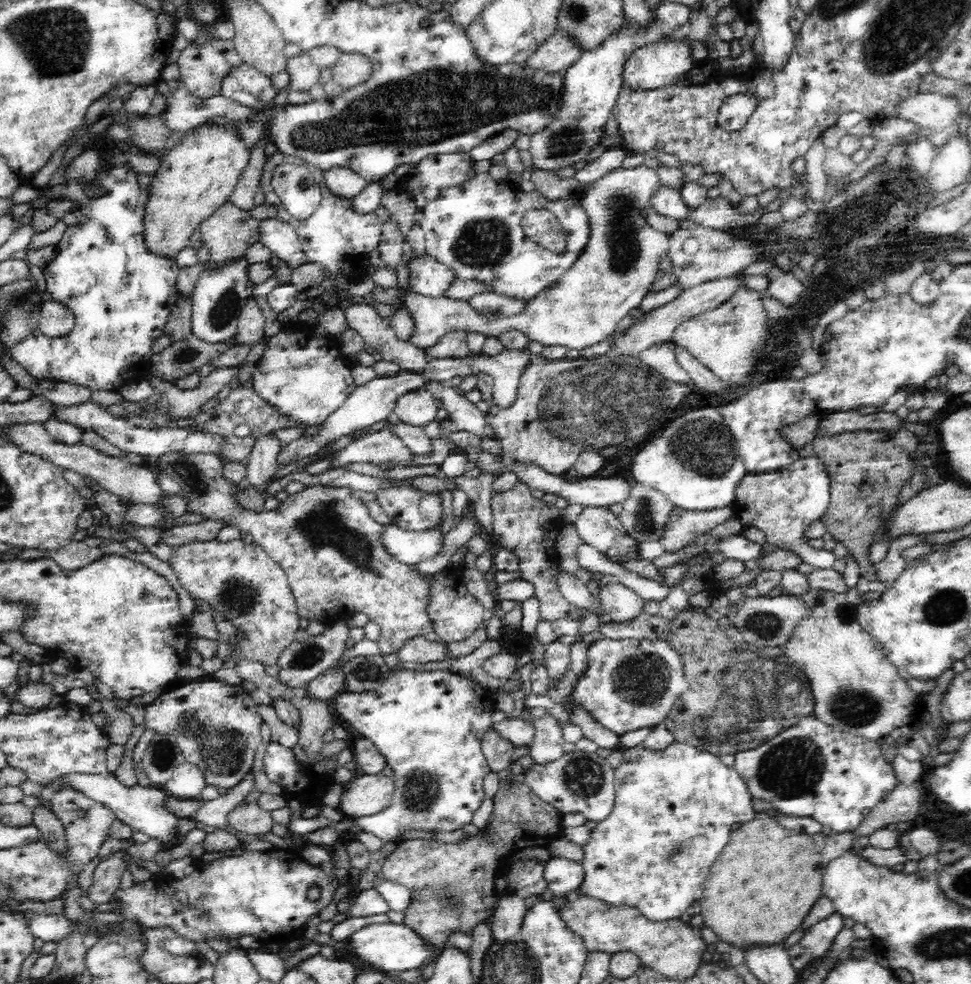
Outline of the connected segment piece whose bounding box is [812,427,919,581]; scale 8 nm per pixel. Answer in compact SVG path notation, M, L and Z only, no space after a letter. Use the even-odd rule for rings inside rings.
M905 427L896 430L843 430L840 435L819 435L813 438L814 451L819 464L830 480L830 506L820 520L828 532L847 548L859 564L861 576L868 580L877 580L876 567L868 558L871 534L883 523L895 508L900 488L916 468L917 449L919 448L916 434ZM862 484L871 484L872 490L862 491Z

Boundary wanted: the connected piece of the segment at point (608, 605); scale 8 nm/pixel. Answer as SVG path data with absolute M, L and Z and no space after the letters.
M610 583L600 587L599 600L604 619L612 622L636 618L636 615L642 612L645 603L643 598L622 583Z

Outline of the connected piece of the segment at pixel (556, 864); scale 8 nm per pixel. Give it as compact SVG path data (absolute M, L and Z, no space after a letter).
M553 856L545 862L544 876L554 895L567 894L583 882L583 866L575 860Z

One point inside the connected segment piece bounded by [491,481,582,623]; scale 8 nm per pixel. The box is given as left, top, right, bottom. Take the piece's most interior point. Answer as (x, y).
(527, 525)

